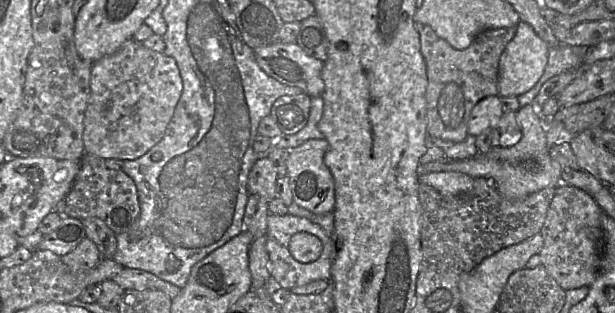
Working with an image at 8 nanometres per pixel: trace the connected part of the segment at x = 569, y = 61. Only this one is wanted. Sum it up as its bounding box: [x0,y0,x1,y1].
[518,44,590,106]

